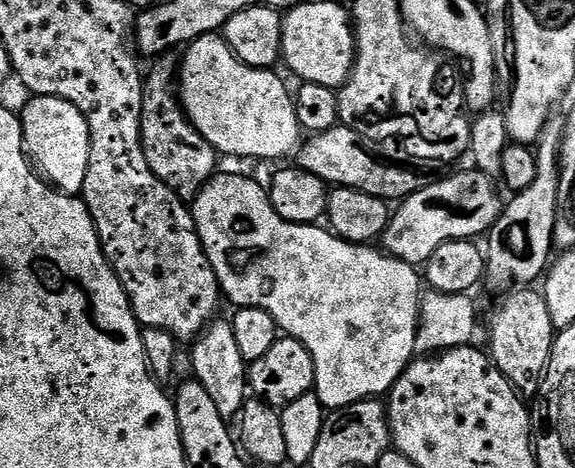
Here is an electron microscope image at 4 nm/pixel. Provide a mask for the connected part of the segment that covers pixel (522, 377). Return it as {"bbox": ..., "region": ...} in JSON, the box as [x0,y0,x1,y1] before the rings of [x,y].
{"bbox":[488,288,555,395],"region":[[[517,288],[506,294],[509,295],[494,308],[493,319],[489,322],[488,349],[493,363],[505,373],[505,377],[518,391],[536,395],[553,351],[555,327],[551,312],[547,312],[544,297],[538,291],[536,294],[533,288]]]}

